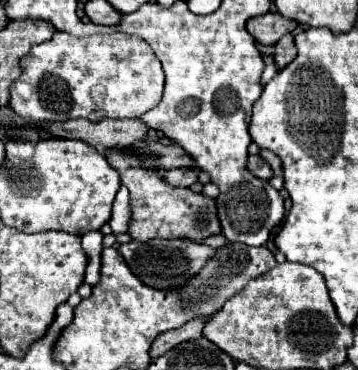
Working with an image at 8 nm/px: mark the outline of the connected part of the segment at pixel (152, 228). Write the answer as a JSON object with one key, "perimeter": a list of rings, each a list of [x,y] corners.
{"perimeter":[[[107,151],[107,161],[111,167],[115,167],[121,175],[121,183],[131,193],[131,223],[129,223],[129,235],[137,241],[151,241],[151,239],[193,239],[203,241],[209,235],[219,235],[221,225],[217,219],[215,201],[193,193],[191,189],[171,187],[167,185],[155,171],[145,171],[139,157],[129,157],[129,153],[121,151]]]}

